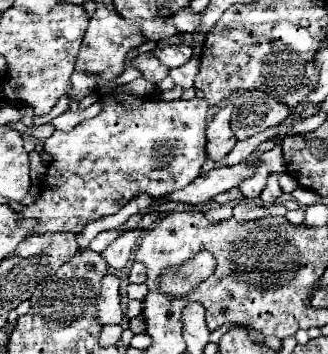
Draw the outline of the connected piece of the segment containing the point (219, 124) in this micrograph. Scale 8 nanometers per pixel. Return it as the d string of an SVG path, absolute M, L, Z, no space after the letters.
M228 103L226 107L222 107L216 113L212 123L208 123L206 137L208 137L208 155L210 155L210 159L222 159L226 153L232 151L232 147L236 143L234 131L230 127L232 111L234 111L234 103Z

